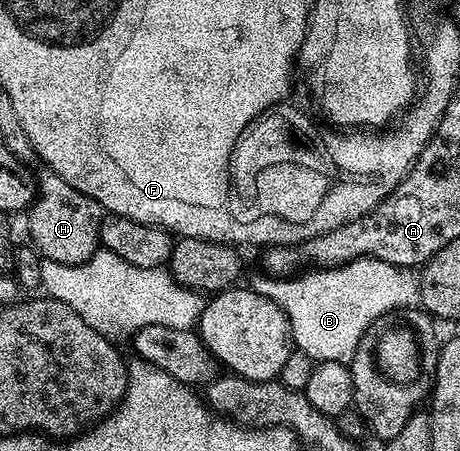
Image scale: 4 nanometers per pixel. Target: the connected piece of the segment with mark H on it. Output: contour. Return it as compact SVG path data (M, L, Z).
M43 173L43 176L38 176L37 194L27 217L31 239L43 259L52 259L58 263L83 263L100 246L99 227L105 218L103 208L95 199L73 189L59 175Z

